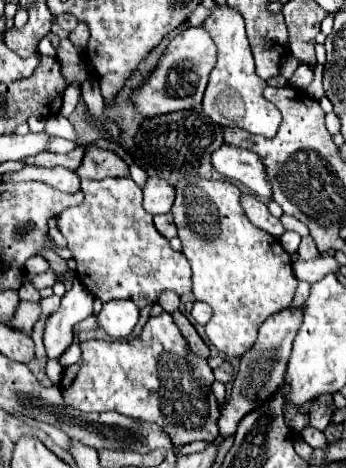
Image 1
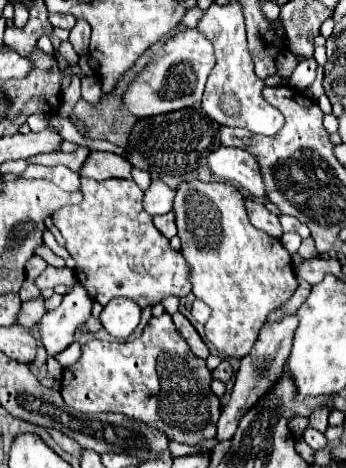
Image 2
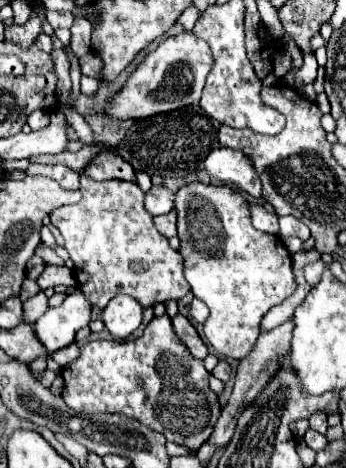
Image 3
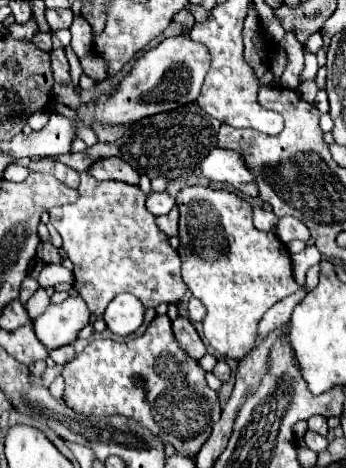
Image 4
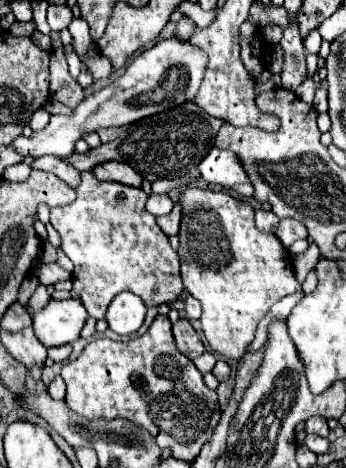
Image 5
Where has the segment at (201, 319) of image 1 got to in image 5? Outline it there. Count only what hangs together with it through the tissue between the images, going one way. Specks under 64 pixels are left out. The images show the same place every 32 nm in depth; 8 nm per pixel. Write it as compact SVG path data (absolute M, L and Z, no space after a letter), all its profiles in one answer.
M188 296L184 302L186 302L186 318L188 320L198 320L202 316L200 302L196 298L192 298L192 296Z

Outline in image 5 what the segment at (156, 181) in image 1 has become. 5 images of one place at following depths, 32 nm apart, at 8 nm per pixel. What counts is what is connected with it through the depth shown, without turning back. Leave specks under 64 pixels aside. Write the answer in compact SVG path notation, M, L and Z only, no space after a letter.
M150 194L148 202L146 202L148 212L154 214L154 216L168 214L172 210L172 206L174 206L174 202L172 202L172 198L168 194Z

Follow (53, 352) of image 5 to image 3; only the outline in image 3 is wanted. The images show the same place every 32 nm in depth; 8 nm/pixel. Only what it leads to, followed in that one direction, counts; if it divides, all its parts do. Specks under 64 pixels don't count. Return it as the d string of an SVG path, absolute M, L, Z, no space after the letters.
M72 343L66 348L62 348L51 354L51 358L61 367L65 367L72 363L80 354L80 350L76 343Z

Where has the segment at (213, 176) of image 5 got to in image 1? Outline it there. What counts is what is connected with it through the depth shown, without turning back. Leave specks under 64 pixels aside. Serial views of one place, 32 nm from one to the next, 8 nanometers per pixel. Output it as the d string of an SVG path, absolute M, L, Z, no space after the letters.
M224 144L212 154L212 166L230 182L240 182L258 198L272 198L272 188L264 174L260 156L250 150Z

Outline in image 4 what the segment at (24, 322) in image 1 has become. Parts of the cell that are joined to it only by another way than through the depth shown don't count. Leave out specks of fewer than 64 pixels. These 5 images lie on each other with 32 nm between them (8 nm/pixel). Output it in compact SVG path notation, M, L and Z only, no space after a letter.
M40 288L40 290L24 304L24 308L26 308L26 312L28 312L28 318L30 318L30 320L36 320L36 318L48 308L48 304L50 304L50 298L48 298L46 290Z

